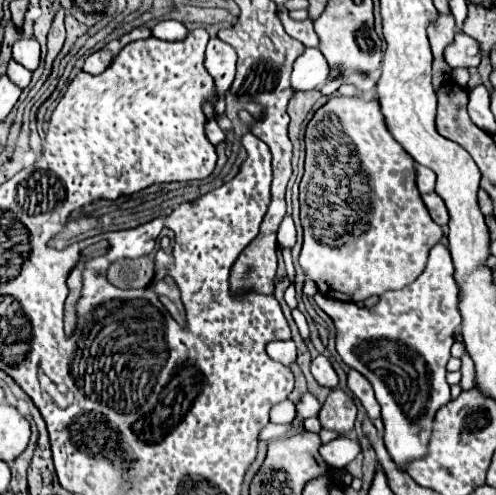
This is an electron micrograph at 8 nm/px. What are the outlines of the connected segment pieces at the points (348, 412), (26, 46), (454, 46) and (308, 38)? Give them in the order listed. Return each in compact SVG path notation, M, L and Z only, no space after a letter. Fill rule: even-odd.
M332 389L330 395L326 397L318 417L320 417L324 429L332 429L332 431L344 435L346 431L350 431L354 427L356 403L348 393L344 393L340 389L338 391Z
M34 37L18 39L12 45L12 59L16 59L26 69L34 71L38 67L38 63L40 63L40 45L38 45L38 41Z
M456 33L454 43L450 43L444 51L444 59L452 69L454 67L478 67L480 47L472 37L464 33Z
M278 5L278 17L282 19L282 25L290 37L298 39L306 47L318 47L318 36L310 19L304 19L304 21L290 19L288 9L284 5Z

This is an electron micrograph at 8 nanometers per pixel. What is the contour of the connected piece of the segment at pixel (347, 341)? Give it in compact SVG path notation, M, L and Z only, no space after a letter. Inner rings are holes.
M434 245L424 273L408 287L380 295L374 307L334 301L320 293L312 299L334 321L336 351L342 361L362 373L374 387L382 407L384 445L394 463L400 467L426 455L434 415L450 401L446 363L450 359L454 333L462 323L448 247Z

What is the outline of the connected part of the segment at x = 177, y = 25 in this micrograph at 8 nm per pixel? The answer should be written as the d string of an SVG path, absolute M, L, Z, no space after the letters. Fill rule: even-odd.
M158 21L152 27L152 35L158 39L164 39L164 41L180 41L186 37L186 33L188 33L188 29L180 21Z

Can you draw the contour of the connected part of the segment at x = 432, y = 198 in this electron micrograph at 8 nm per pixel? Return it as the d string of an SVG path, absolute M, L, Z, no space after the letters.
M436 193L422 195L422 201L424 201L424 205L426 205L426 209L428 209L428 213L430 213L434 223L438 223L438 225L446 225L448 223L448 211L444 207L444 201Z

